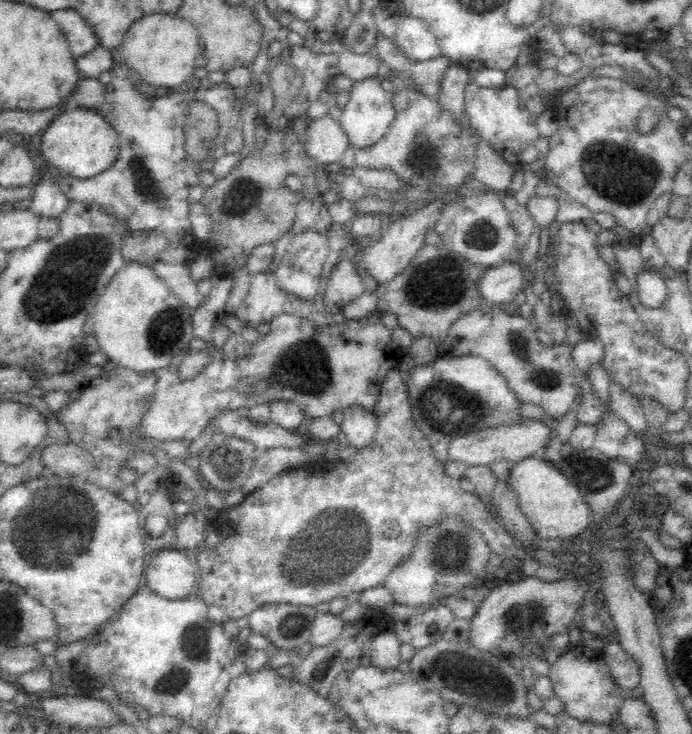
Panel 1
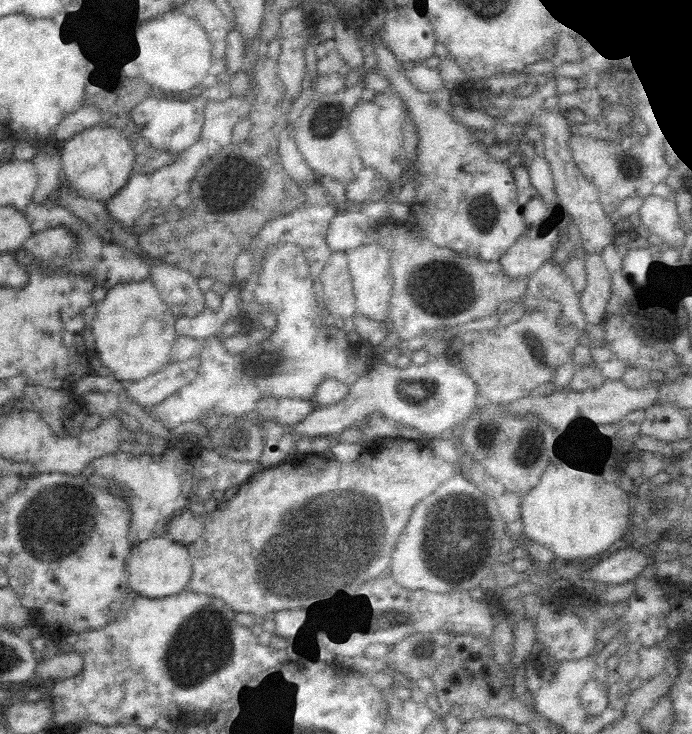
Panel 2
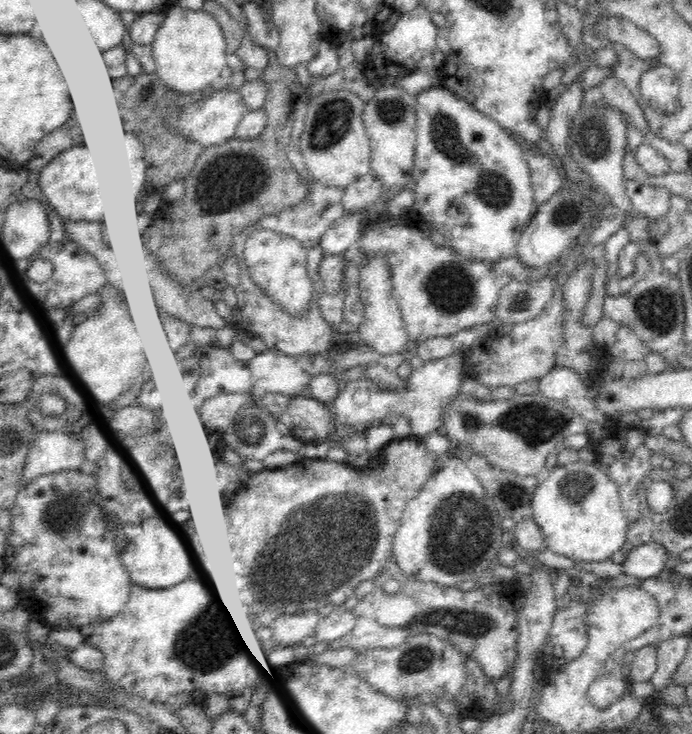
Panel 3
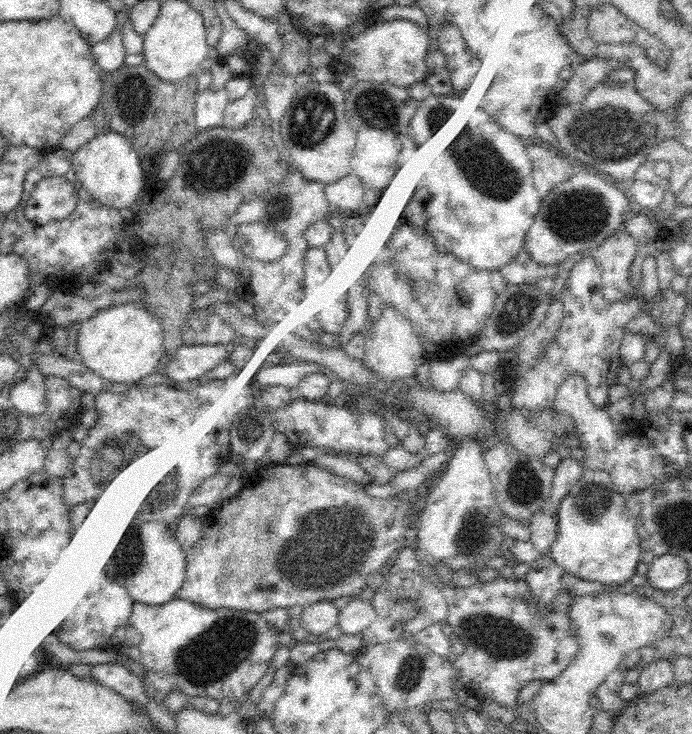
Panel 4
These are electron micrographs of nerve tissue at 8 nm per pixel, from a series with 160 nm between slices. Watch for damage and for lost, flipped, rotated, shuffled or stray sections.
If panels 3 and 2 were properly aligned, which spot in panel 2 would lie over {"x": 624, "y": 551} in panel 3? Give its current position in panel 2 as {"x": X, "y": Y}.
{"x": 618, "y": 553}

